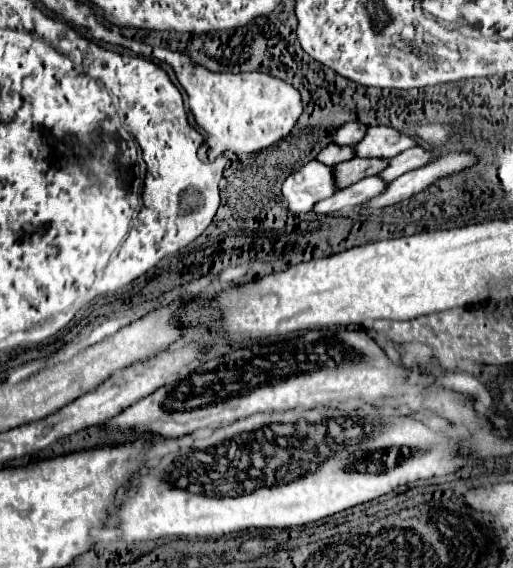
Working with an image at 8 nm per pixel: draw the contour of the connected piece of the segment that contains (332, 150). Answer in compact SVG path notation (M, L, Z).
M332 143L332 145L328 145L328 147L324 147L324 149L320 151L318 161L328 163L328 165L338 165L338 163L348 161L348 159L354 159L354 157L356 157L354 147L344 147L344 145Z

